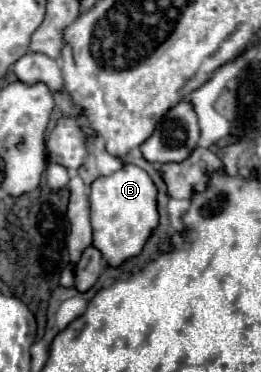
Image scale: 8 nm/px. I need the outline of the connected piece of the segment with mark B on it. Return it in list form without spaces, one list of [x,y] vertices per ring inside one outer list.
[[[123,164],[113,174],[99,176],[91,184],[89,202],[91,202],[93,246],[101,250],[109,266],[119,266],[123,260],[137,256],[159,222],[157,188],[151,182],[149,174],[135,164]]]

